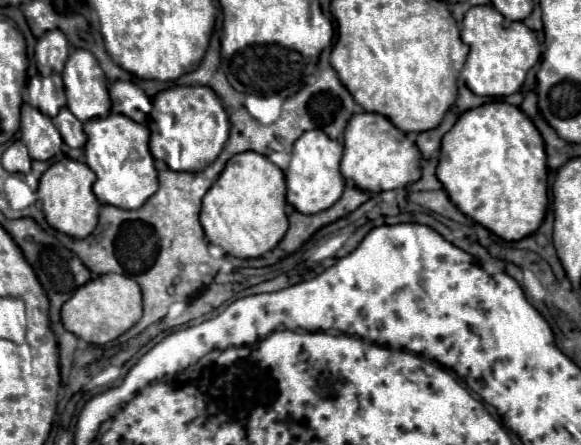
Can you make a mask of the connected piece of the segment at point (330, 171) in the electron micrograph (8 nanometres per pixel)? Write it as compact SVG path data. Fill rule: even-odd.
M321 129L305 131L295 143L293 143L293 157L289 163L289 169L285 171L287 177L287 203L291 203L297 211L305 215L319 213L323 209L329 209L343 193L343 177L339 171L343 145L339 141L329 139Z

